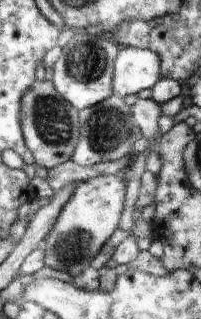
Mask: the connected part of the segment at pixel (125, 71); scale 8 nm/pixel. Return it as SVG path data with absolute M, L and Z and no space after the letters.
M126 47L115 60L115 93L127 96L152 89L162 78L161 58L148 49Z

